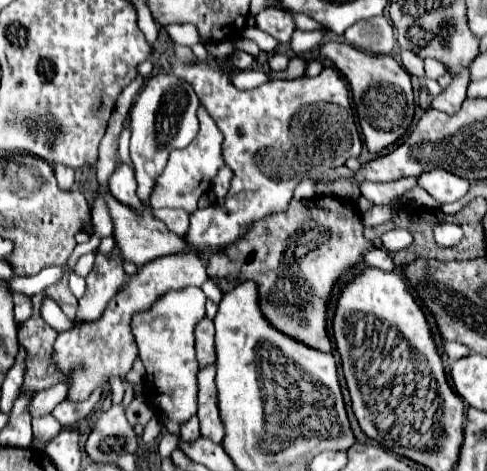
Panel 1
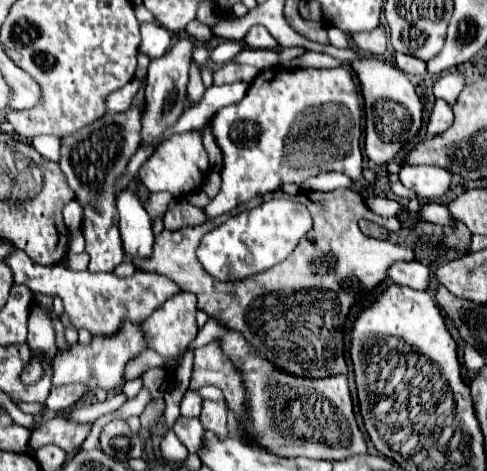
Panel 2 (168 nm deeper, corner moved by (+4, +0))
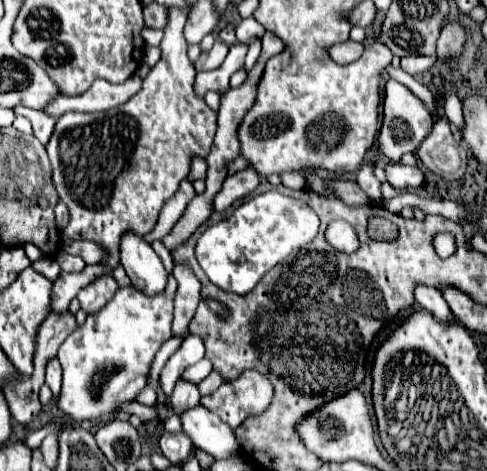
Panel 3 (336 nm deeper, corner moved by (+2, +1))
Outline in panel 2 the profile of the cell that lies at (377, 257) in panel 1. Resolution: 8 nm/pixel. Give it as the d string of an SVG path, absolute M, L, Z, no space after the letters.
M409 261L409 263L395 263L389 269L389 277L393 279L395 285L411 287L415 291L431 291L433 281L429 275L429 267L419 263L419 261Z

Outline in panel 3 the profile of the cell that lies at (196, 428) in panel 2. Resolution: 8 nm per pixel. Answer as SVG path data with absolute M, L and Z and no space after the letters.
M179 380L173 394L171 394L171 410L181 416L183 412L195 408L201 404L201 396L197 392L197 386L191 382L183 382Z

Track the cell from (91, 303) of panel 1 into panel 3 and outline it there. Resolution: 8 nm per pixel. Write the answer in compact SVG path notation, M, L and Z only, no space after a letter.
M177 8L169 10L169 22L161 40L161 60L143 78L141 90L131 96L125 104L93 114L67 112L63 114L53 130L47 154L53 164L53 182L69 208L71 220L67 226L69 238L85 238L101 244L107 250L103 264L119 266L119 238L123 230L135 230L144 236L157 224L159 212L169 198L179 190L181 180L189 172L189 158L193 154L207 156L215 136L215 112L195 94L195 66L187 58L187 42L183 38L183 26L187 12Z

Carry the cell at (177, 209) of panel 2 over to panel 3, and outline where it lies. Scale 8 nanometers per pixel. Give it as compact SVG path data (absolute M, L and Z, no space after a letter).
M241 170L235 172L233 176L229 176L223 182L223 190L219 190L213 198L213 210L215 212L223 212L227 210L235 200L247 196L249 192L253 192L259 186L261 178L253 172L253 170Z

